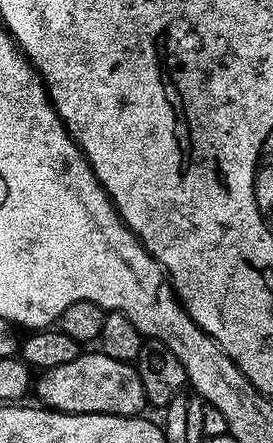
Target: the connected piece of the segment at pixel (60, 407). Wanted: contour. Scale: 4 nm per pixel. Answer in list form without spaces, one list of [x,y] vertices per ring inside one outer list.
[[[101,350],[84,351],[73,362],[65,362],[65,366],[48,368],[38,377],[34,385],[34,395],[39,395],[38,403],[57,412],[96,412],[106,416],[139,416],[142,408],[148,407],[147,395],[141,386],[138,367],[132,366],[126,360],[114,360]]]

